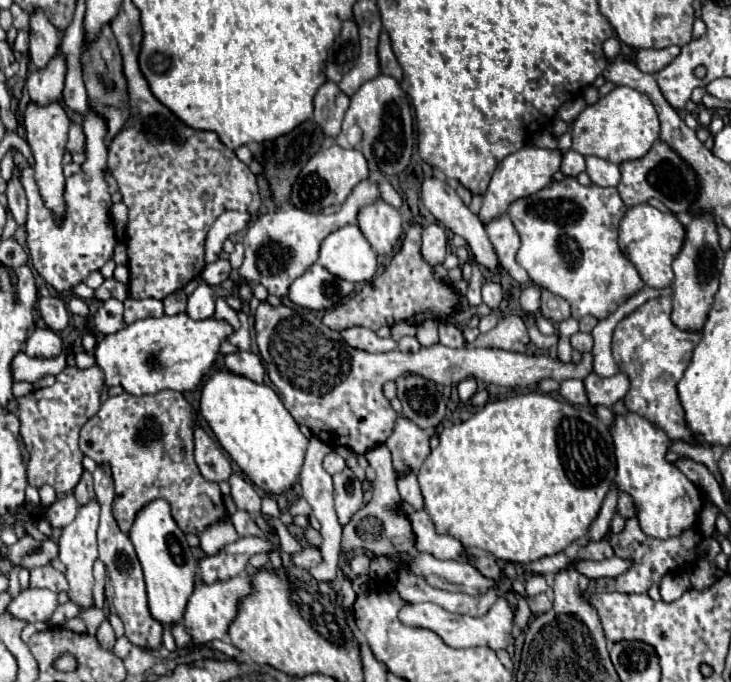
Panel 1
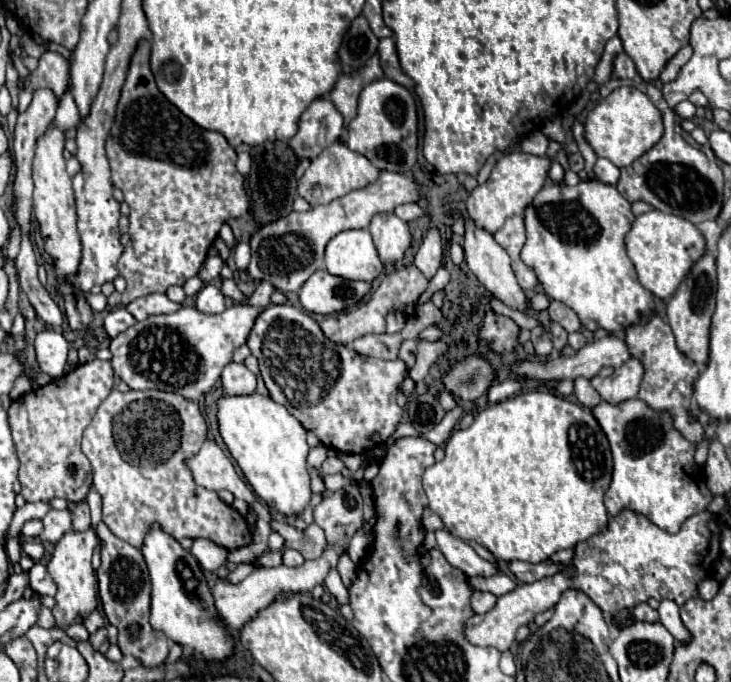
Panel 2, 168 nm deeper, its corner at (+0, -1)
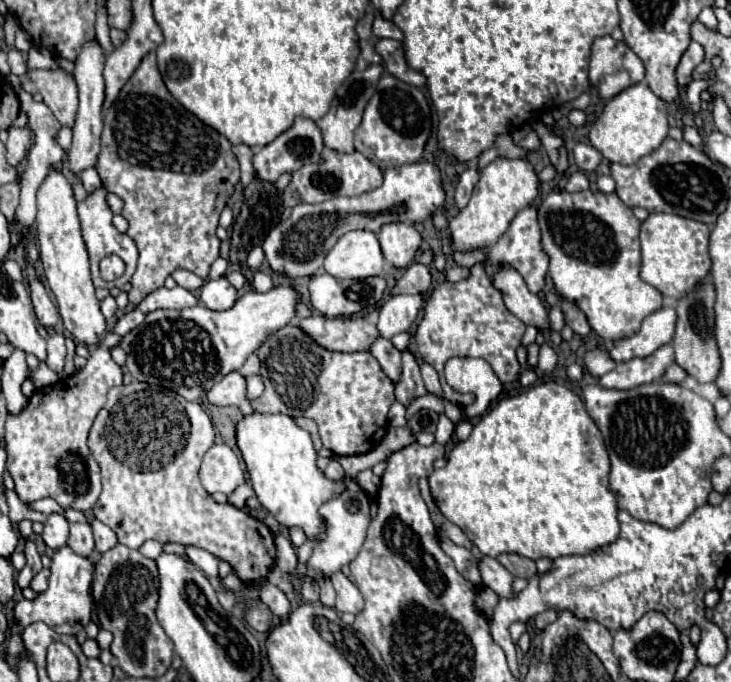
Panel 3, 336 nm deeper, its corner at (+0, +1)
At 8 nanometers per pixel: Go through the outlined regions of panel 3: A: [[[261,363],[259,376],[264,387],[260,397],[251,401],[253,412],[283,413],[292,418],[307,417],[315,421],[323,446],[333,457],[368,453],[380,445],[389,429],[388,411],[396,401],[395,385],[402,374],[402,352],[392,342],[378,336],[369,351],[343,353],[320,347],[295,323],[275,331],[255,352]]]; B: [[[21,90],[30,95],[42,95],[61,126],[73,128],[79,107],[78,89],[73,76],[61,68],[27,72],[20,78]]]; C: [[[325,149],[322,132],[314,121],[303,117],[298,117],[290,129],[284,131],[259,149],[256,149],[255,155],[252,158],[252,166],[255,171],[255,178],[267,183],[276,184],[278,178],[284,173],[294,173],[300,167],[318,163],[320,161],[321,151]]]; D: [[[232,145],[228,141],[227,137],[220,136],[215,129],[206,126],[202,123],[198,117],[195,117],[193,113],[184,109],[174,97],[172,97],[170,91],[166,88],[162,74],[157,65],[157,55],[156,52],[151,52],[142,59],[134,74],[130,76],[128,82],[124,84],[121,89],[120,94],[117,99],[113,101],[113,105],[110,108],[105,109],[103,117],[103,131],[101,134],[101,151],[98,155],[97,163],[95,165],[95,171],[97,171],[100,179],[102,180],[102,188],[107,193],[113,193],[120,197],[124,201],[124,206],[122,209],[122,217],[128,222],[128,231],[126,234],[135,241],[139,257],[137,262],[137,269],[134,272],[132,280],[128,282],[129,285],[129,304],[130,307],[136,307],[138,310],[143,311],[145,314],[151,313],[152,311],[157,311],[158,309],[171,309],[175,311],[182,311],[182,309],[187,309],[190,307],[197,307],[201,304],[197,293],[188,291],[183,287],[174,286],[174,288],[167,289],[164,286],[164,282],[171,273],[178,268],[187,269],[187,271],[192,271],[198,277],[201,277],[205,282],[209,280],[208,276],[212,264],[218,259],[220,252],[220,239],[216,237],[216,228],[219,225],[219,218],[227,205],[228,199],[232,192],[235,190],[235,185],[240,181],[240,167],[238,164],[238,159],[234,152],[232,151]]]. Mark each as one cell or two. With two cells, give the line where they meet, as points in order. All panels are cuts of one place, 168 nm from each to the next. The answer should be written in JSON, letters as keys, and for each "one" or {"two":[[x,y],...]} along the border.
{"A":{"two":[[369,351],[381,368],[394,385]]},"B":"one","C":"one","D":{"two":[[163,286],[152,290],[136,307]]}}

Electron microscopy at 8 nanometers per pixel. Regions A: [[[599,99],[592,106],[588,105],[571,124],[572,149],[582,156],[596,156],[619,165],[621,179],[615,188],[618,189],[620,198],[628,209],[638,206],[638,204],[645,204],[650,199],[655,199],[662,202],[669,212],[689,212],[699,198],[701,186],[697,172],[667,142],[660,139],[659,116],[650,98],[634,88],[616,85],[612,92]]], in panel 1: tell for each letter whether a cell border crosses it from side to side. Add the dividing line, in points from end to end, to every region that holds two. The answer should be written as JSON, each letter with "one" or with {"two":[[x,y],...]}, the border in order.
{"A":{"two":[[659,139],[640,157],[618,164]]}}

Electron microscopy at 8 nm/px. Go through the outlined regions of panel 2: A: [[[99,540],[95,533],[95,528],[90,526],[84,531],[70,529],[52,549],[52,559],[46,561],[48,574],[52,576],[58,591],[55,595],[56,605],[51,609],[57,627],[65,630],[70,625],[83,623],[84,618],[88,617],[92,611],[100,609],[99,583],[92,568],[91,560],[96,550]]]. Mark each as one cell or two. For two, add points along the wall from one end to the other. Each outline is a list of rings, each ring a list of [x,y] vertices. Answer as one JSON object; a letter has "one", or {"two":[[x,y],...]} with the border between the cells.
{"A":"one"}

